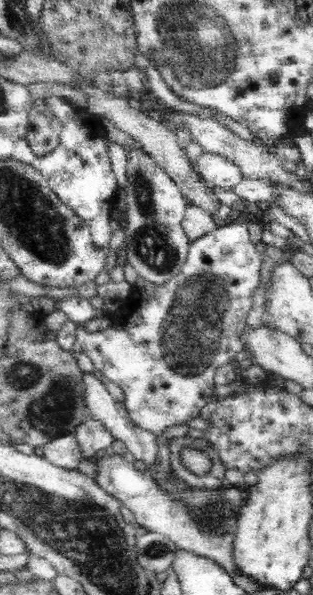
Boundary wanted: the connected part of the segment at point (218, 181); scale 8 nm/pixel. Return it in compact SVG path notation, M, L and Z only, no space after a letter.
M202 153L195 165L200 178L211 188L232 189L243 179L240 169L233 162L215 154Z

